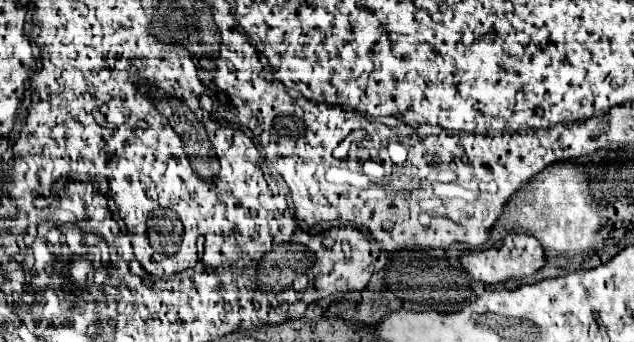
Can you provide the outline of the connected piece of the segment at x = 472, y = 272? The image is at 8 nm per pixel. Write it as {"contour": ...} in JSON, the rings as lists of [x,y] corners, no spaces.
{"contour":[[[507,234],[501,248],[463,252],[459,256],[459,262],[471,278],[483,280],[487,284],[499,284],[499,282],[505,282],[509,278],[535,274],[545,264],[545,258],[543,258],[543,248],[535,236],[531,236],[531,234]]]}

